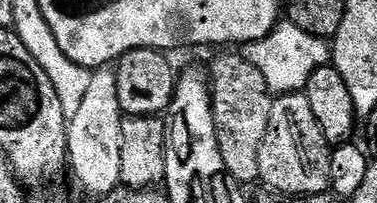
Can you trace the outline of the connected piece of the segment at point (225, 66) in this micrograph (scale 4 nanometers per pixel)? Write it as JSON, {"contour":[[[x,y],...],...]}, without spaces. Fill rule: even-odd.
{"contour":[[[246,54],[219,55],[209,66],[209,82],[211,84],[211,112],[217,129],[217,145],[221,149],[221,161],[225,161],[225,169],[240,185],[248,185],[259,179],[258,153],[269,126],[269,113],[273,92],[265,85],[265,77],[247,60]]]}

